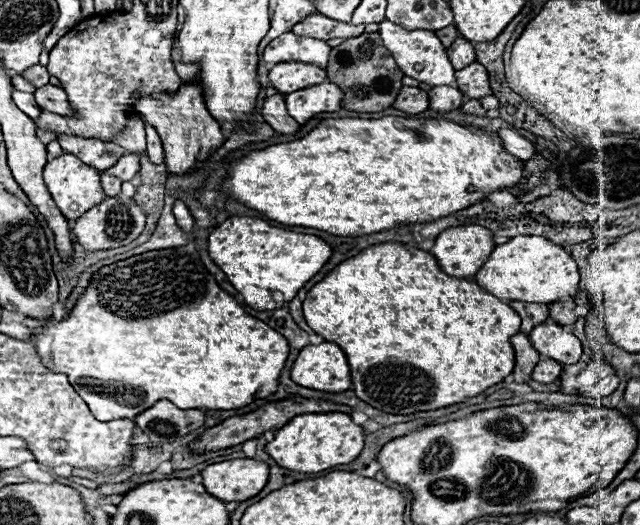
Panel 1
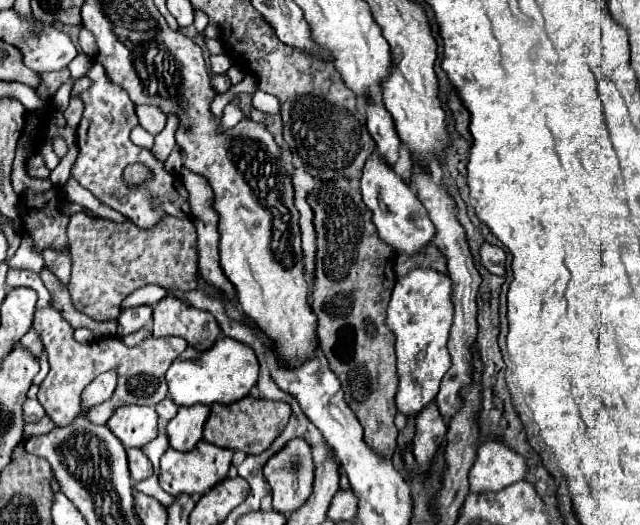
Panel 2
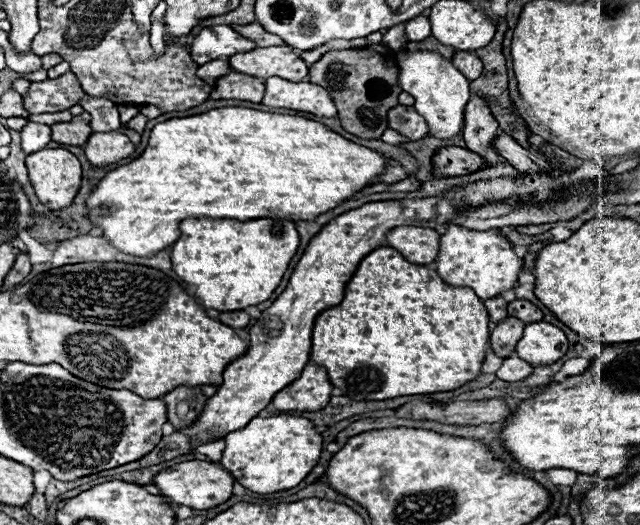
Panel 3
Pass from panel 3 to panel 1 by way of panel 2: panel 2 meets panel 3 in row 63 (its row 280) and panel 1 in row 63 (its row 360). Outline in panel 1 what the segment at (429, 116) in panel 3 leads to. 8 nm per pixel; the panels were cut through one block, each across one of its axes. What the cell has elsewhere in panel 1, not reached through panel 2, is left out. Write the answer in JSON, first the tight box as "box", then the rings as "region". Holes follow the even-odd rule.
{"box":[378,20,454,86],"region":[[[388,20],[378,24],[378,34],[382,36],[384,46],[394,56],[398,68],[404,72],[404,76],[410,76],[418,82],[424,82],[428,86],[454,86],[454,68],[446,56],[446,48],[438,40],[438,36],[430,30],[404,30]]]}

